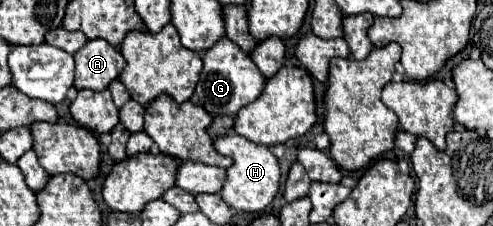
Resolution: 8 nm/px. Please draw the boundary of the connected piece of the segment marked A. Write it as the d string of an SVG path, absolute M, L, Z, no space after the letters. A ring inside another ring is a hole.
M103 39L87 41L75 55L75 89L107 89L125 67L121 53Z

